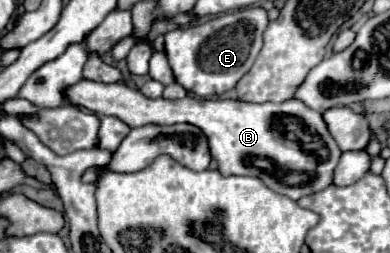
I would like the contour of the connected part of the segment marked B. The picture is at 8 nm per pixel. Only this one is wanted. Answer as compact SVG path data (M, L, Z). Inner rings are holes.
M80 80L64 90L68 104L86 108L94 114L116 116L130 128L144 124L198 124L208 136L210 154L218 160L218 170L224 176L258 176L270 190L284 194L292 200L320 192L332 180L332 172L340 160L342 150L330 136L322 114L308 108L300 100L286 102L242 102L242 100L198 100L186 96L182 100L146 98L140 90L128 84L100 84ZM286 174L304 174L302 182L286 182Z

